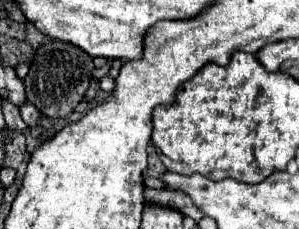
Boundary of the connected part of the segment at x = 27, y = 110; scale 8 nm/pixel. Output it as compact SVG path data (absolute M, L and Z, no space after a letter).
M28 102L26 106L20 108L20 112L22 112L22 118L24 118L24 122L26 122L28 126L40 126L40 122L42 122L42 114L40 114L38 108L34 108L34 104Z

